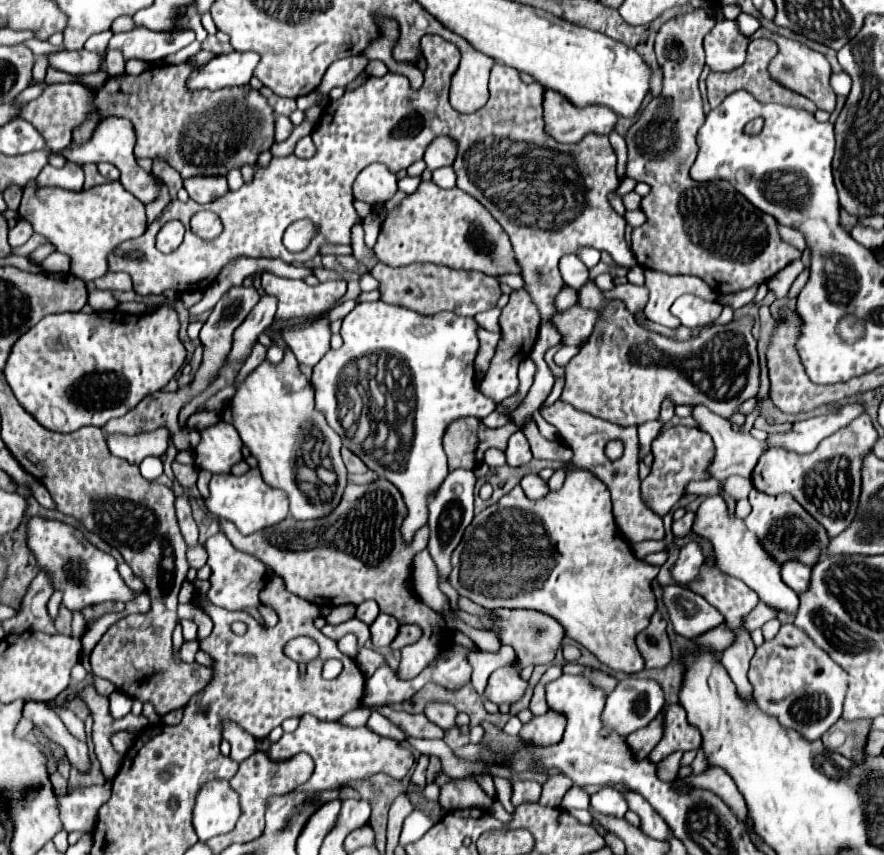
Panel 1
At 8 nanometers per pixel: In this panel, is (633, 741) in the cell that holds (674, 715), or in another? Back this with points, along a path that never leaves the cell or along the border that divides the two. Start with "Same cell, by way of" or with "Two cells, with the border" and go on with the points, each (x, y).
Two cells, with the border (647, 757), (652, 752), (652, 749), (654, 749), (654, 747), (660, 742), (660, 739), (662, 738), (662, 712)

